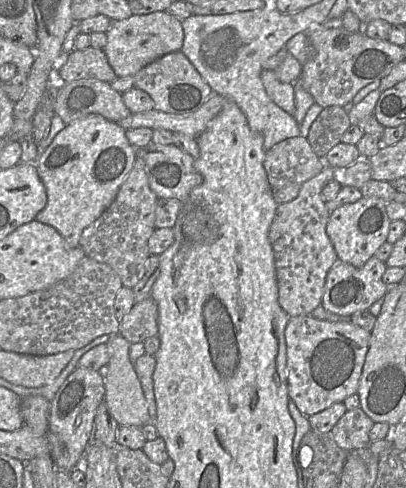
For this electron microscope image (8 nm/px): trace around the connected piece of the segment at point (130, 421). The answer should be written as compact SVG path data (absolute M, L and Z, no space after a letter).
M120 334L109 336L110 338L106 344L110 348L110 359L108 371L104 375L104 401L119 425L143 427L151 422L151 417L141 383L129 357L130 343Z

